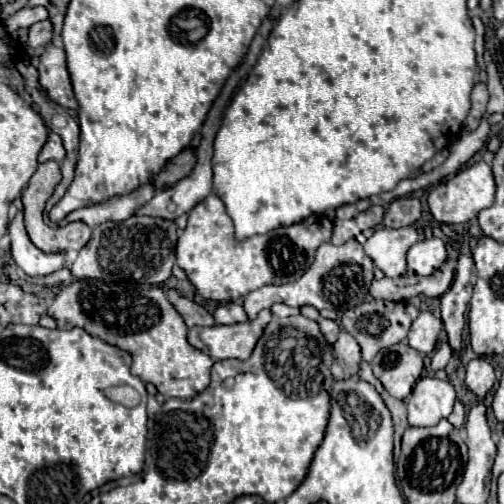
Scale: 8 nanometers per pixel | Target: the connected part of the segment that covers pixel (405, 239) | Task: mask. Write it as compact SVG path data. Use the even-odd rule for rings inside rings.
M378 228L364 244L372 262L390 278L398 278L406 272L406 252L418 242L416 228Z

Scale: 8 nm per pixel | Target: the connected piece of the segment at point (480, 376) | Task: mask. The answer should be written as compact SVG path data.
M474 358L466 366L466 386L478 396L484 398L486 392L494 386L494 368L486 358Z

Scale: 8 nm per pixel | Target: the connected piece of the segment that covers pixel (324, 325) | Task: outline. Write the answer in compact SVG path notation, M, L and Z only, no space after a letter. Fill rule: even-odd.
M318 318L318 324L322 328L322 334L326 336L326 340L330 344L334 344L338 340L338 334L340 334L340 326L334 322L334 320L326 320L326 318Z

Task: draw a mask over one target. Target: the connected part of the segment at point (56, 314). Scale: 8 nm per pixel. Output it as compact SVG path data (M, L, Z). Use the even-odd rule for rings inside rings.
M76 280L70 286L64 286L58 290L52 306L48 308L48 316L56 320L56 326L60 330L84 328L92 336L98 336L106 340L108 344L114 344L130 352L132 372L144 382L152 382L158 388L158 392L164 394L166 398L174 396L174 398L190 400L210 384L210 370L214 366L214 360L188 342L188 326L184 318L176 312L176 308L170 304L162 288L150 288L148 292L148 290L138 290L138 288L110 286L100 280Z

